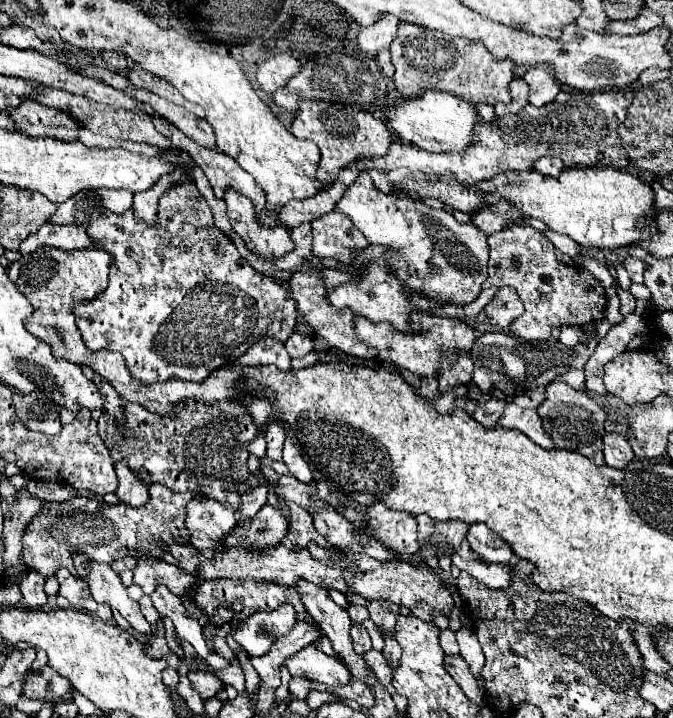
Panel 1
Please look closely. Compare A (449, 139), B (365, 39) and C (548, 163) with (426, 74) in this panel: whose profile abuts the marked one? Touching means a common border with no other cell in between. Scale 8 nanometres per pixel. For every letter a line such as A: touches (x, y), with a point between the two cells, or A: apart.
A: touches (441, 90)
B: touches (396, 36)
C: apart

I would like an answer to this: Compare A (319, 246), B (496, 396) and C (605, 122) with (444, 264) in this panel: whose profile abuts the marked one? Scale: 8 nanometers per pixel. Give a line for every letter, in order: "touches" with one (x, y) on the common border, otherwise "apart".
A: touches (354, 224)
B: apart
C: touches (347, 189)

